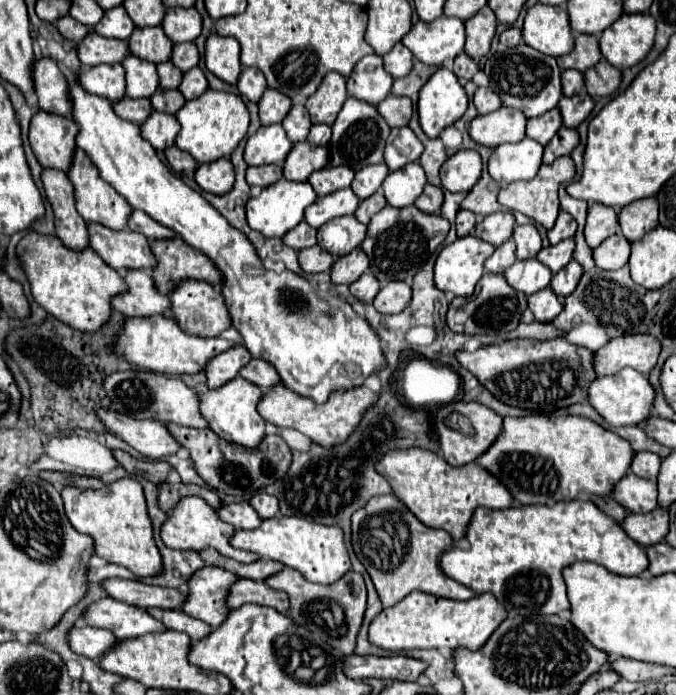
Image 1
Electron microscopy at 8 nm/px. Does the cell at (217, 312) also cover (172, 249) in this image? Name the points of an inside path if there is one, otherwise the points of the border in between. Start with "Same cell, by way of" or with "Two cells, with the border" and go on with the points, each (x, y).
Two cells, with the border (169, 295), (174, 291), (174, 288), (176, 288), (176, 286), (179, 283), (182, 283), (186, 280), (199, 280), (209, 282), (211, 285), (220, 288)

